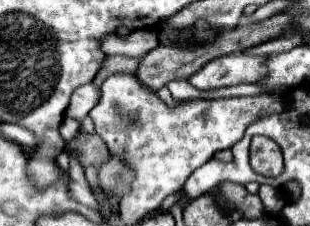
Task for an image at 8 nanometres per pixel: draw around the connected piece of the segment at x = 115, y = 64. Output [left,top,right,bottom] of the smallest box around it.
[94,55,138,87]

